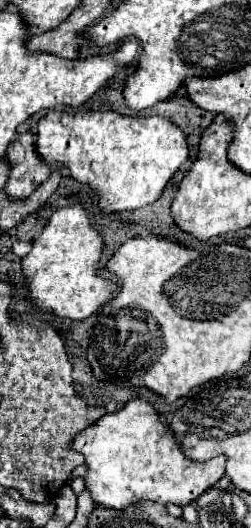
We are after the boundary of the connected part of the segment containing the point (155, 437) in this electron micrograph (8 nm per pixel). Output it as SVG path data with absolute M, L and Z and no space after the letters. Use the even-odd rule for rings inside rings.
M135 398L133 402L127 402L121 410L109 412L99 418L97 424L89 426L83 434L77 434L73 442L69 444L69 450L79 452L85 456L85 466L87 472L83 476L85 480L85 490L89 490L95 506L111 508L111 510L125 510L125 506L131 506L135 502L151 500L159 502L163 506L167 504L177 504L177 506L187 506L195 502L205 490L209 490L223 474L225 474L225 456L217 456L209 462L193 462L181 454L181 448L173 434L169 432L167 424L159 420L159 414L155 408L141 398Z

